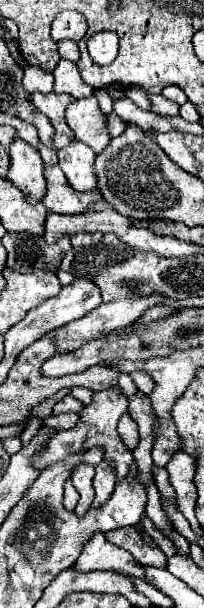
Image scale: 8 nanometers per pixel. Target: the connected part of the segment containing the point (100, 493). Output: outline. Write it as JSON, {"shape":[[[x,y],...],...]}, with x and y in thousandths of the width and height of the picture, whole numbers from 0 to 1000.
{"shape":[[[505,757],[485,766],[475,766],[475,780],[456,786],[456,803],[466,803],[466,822],[456,822],[456,832],[495,832],[534,813],[554,809],[554,799],[574,793],[574,780],[564,780],[564,770],[534,763],[534,757]]]}

